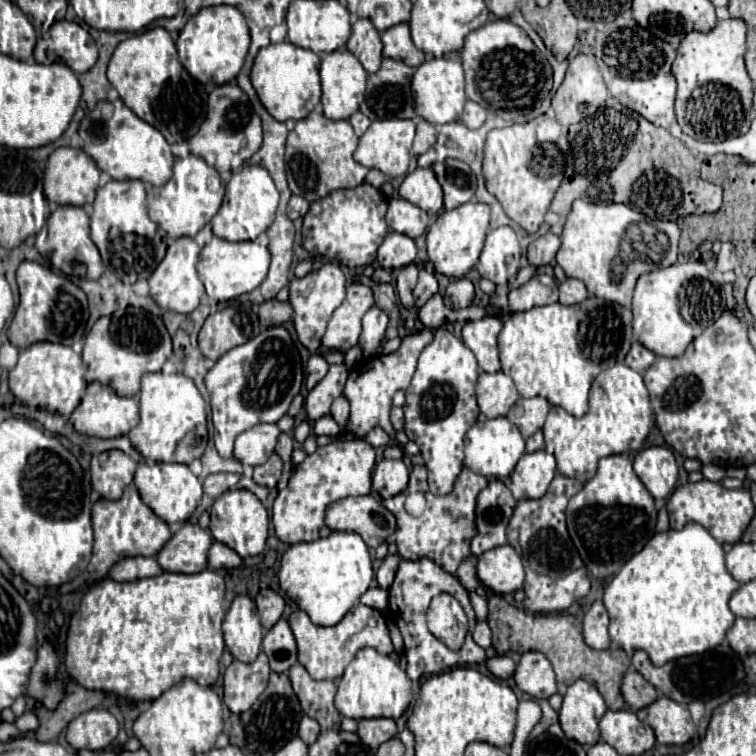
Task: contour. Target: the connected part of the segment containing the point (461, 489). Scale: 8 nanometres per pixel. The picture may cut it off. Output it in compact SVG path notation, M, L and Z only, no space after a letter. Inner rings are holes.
M415 466L411 476L409 476L409 486L405 492L389 498L383 502L383 506L397 518L397 530L389 538L389 542L397 544L399 556L403 560L421 560L429 558L437 566L441 566L445 572L455 574L459 564L471 556L469 542L477 534L475 526L475 508L477 508L477 496L479 492L487 486L487 478L481 474L473 474L469 468L463 468L461 474L455 480L453 490L447 496L435 496L427 490L427 468L425 466ZM411 492L423 492L427 498L427 508L421 516L409 516L403 508L405 498Z

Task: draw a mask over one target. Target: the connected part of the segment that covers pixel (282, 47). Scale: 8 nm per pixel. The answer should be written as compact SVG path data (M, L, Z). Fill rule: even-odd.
M289 40L279 44L269 44L259 50L255 56L255 64L251 70L251 84L257 90L259 100L267 108L267 112L285 122L289 118L301 120L313 108L317 108L321 100L321 80L319 80L319 56L311 50L299 48Z

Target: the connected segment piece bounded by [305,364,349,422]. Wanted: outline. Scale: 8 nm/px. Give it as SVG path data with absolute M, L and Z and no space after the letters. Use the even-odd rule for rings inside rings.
M333 364L329 368L329 372L325 374L325 378L309 392L307 400L305 400L305 410L307 410L307 418L313 422L325 414L329 414L331 402L341 396L343 386L345 386L345 378L347 378L347 366L345 364Z

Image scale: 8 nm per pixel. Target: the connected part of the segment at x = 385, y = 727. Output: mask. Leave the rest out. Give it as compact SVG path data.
M371 718L371 720L359 720L357 736L369 746L377 748L379 744L387 742L389 738L397 736L395 720L391 718Z

